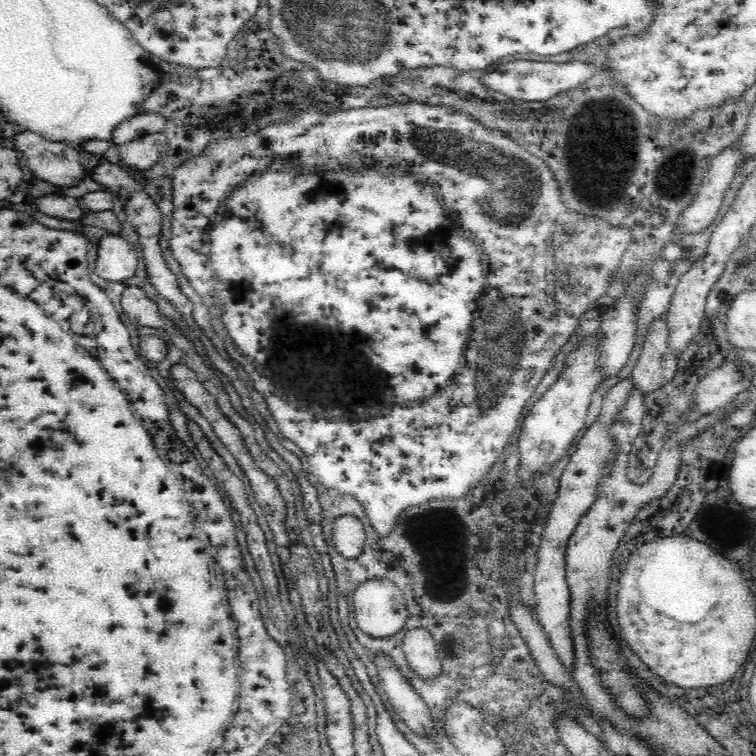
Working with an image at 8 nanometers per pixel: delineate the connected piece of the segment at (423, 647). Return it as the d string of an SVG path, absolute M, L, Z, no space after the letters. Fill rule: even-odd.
M418 628L410 630L401 639L403 653L409 668L422 681L430 682L442 672L438 647L432 635Z

